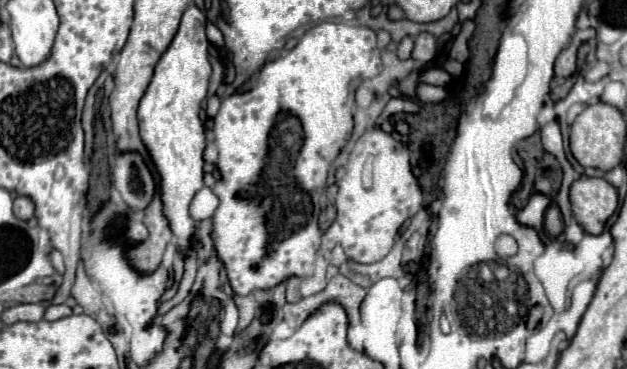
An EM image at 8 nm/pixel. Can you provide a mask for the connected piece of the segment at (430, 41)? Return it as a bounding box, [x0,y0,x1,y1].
[413,32,437,64]

